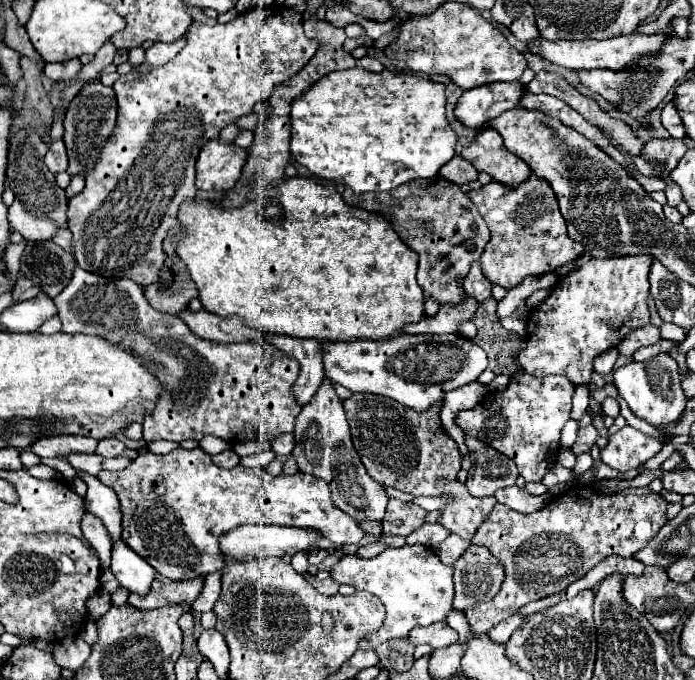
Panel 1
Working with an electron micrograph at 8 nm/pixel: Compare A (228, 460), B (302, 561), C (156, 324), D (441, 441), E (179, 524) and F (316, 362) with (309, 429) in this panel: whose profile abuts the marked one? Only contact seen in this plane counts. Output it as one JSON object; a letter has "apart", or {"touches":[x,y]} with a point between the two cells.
{"A":"apart","B":"apart","C":{"touches":[295,419]},"D":{"touches":[356,449]},"E":{"touches":[330,492]},"F":{"touches":[315,392]}}

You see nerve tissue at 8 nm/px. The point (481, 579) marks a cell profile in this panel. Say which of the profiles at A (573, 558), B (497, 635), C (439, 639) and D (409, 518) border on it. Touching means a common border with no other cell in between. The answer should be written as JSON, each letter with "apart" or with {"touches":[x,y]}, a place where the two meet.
{"A":{"touches":[504,574]},"B":"apart","C":"apart","D":"apart"}

